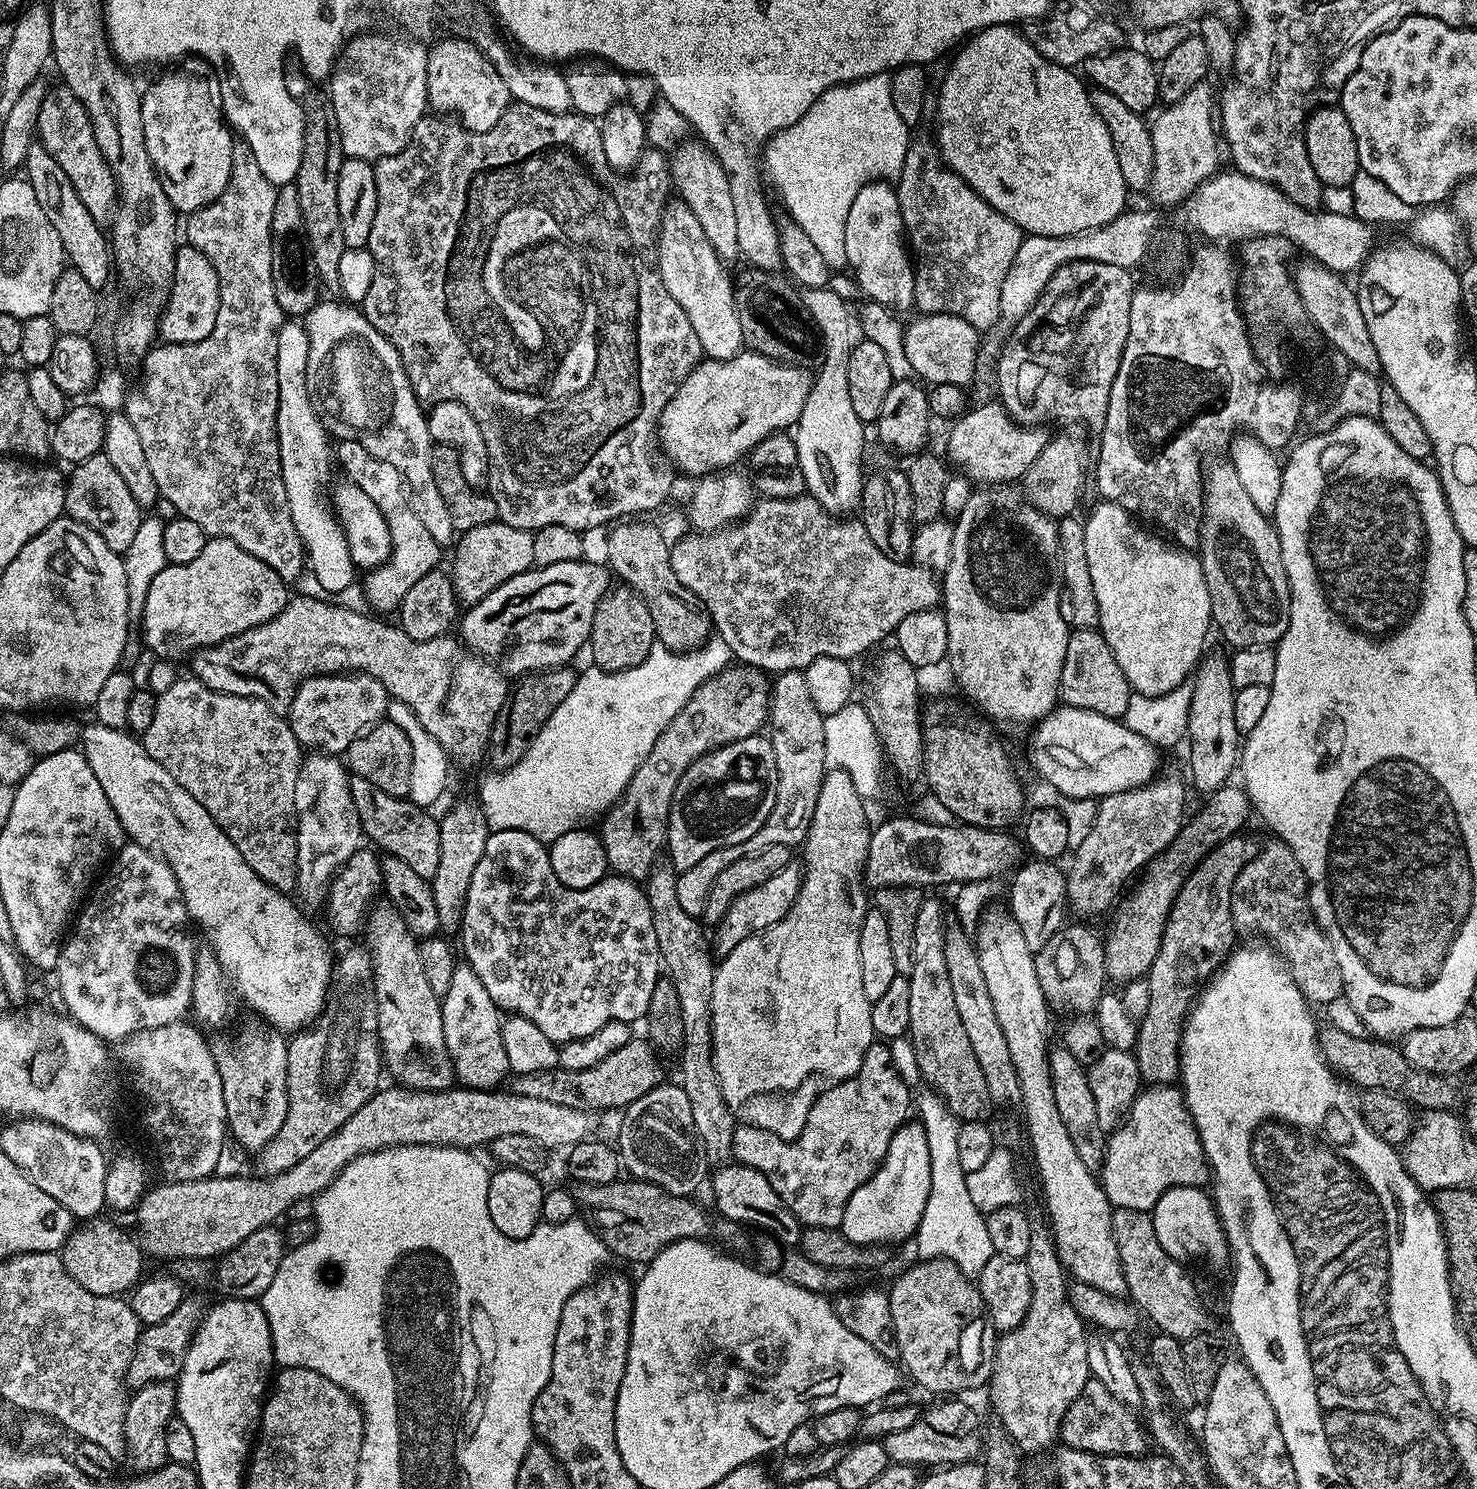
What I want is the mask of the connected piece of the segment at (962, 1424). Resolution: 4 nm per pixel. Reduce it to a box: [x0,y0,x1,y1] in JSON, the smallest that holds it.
[882,1399,982,1466]

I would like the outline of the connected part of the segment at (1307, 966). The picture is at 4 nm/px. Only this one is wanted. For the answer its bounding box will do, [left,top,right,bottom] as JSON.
[1232,840,1344,1006]

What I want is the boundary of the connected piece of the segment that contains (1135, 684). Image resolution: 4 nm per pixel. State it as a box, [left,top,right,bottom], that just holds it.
[1084,500,1213,695]

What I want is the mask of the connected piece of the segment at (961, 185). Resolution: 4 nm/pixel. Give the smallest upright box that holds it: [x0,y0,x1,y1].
[894,139,1025,330]

